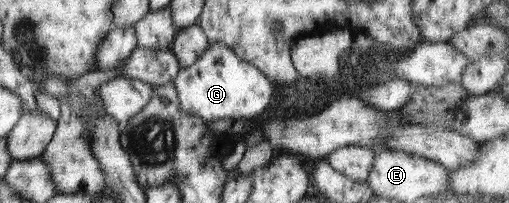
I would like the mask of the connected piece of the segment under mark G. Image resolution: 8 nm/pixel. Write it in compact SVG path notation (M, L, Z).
M210 42L208 48L188 68L180 68L173 84L177 90L178 107L204 121L232 118L236 124L267 111L275 95L277 81L265 77L260 69L242 60L227 44Z

